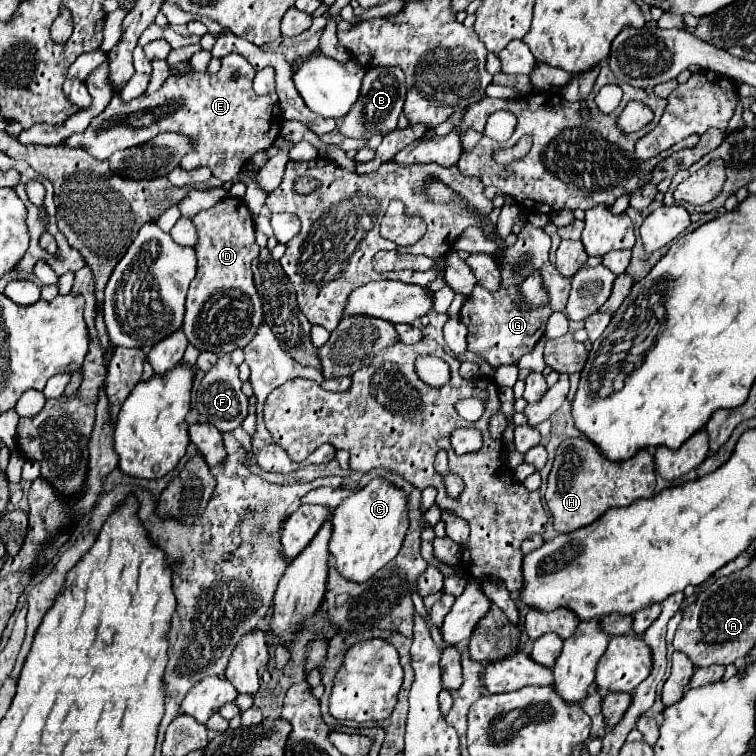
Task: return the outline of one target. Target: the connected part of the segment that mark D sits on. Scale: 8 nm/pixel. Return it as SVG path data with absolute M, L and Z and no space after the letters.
M225 197L215 207L195 215L193 225L199 235L199 243L195 247L199 267L197 267L197 277L191 281L191 287L187 293L187 311L185 311L183 331L187 341L195 345L199 351L213 351L217 355L233 353L235 349L243 349L253 339L253 333L257 333L257 325L261 325L263 321L261 299L257 295L257 289L253 285L253 275L251 275L251 261L259 253L259 247L255 245L253 217L243 199Z

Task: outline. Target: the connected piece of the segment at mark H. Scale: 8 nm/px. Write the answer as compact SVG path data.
M579 437L565 439L557 449L557 459L549 473L545 503L553 517L557 533L571 533L597 521L611 507L627 507L637 499L649 499L655 495L655 463L647 451L637 453L625 463L613 463L605 459L599 449Z

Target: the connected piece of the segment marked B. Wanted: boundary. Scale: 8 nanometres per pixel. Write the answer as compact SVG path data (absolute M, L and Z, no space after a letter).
M375 67L365 73L361 97L357 99L357 103L353 103L353 109L349 109L349 113L343 117L343 123L337 127L343 137L369 139L377 133L387 135L397 127L397 117L403 111L405 103L405 77L393 75L393 71L393 67Z

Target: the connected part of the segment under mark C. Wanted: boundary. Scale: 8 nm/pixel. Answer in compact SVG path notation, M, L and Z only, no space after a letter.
M377 477L367 487L347 497L333 511L333 533L329 541L329 553L335 557L335 569L341 577L353 583L363 583L399 553L401 543L405 539L405 531L409 527L405 505L405 493Z

